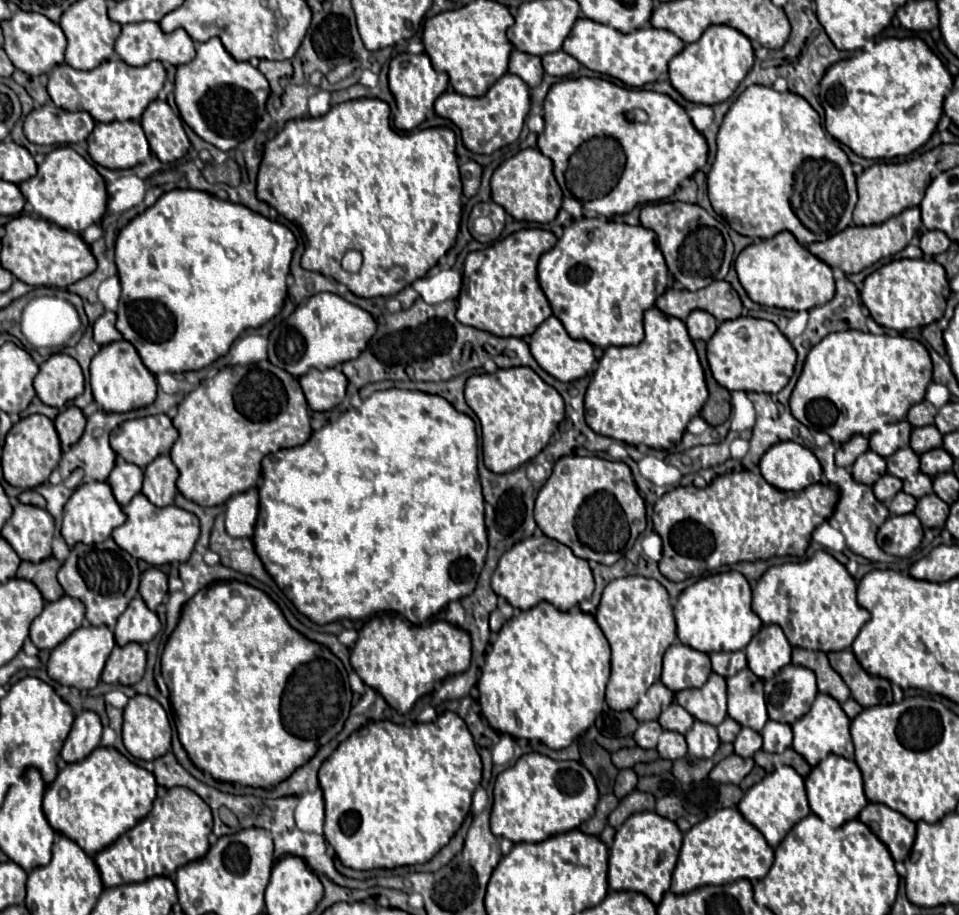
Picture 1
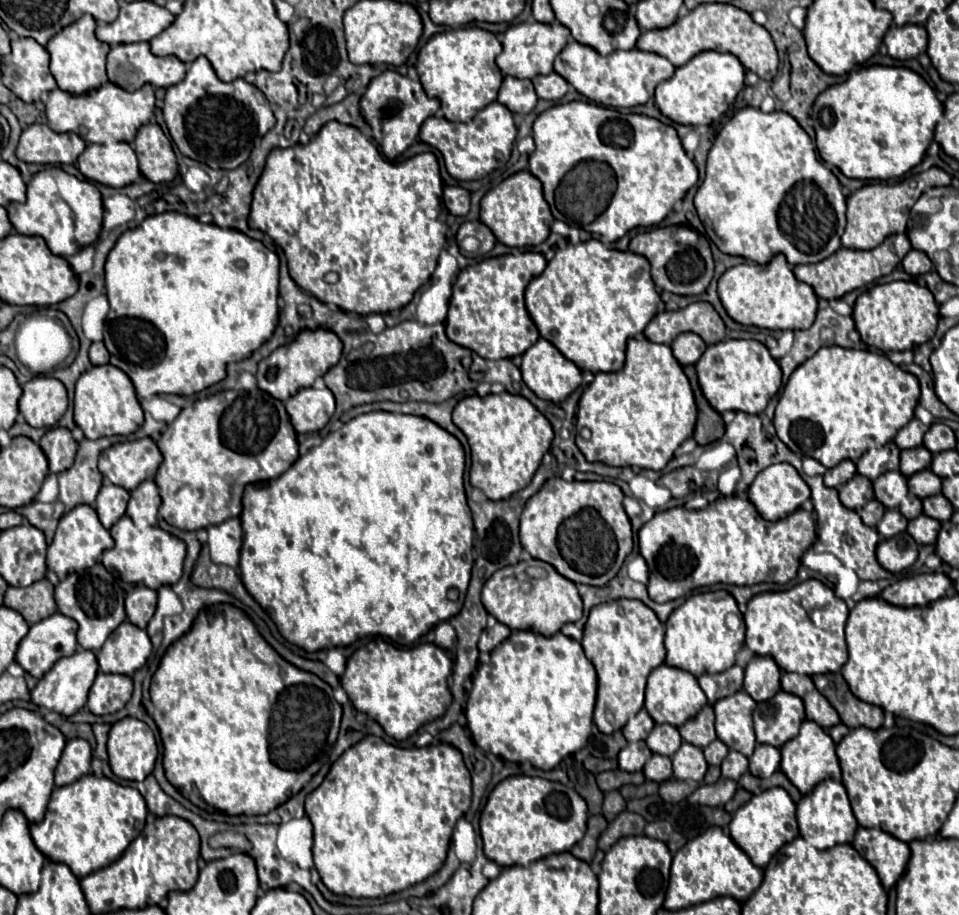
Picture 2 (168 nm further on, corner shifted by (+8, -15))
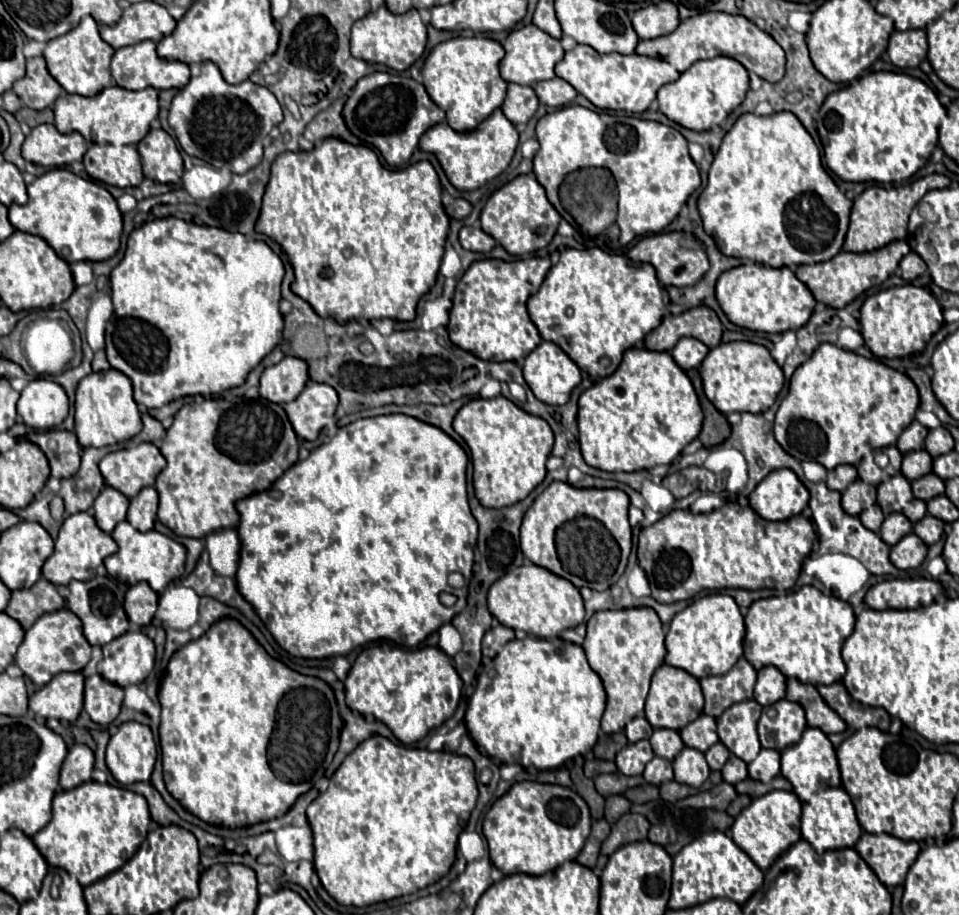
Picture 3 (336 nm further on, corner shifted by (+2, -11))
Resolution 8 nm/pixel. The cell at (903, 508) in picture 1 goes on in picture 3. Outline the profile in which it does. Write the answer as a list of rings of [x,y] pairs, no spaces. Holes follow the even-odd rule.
[[[894,512],[894,514],[886,516],[886,520],[884,520],[882,528],[880,528],[880,538],[882,538],[888,546],[892,546],[892,544],[896,544],[902,536],[906,536],[906,534],[910,534],[910,532],[912,532],[912,522],[910,522],[904,514]]]

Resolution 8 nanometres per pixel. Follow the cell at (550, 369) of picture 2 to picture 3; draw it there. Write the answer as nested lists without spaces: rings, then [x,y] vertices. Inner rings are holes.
[[[542,342],[538,344],[522,362],[524,368],[524,380],[528,382],[534,396],[546,404],[566,404],[570,398],[570,392],[580,384],[582,374],[576,362],[554,342]]]

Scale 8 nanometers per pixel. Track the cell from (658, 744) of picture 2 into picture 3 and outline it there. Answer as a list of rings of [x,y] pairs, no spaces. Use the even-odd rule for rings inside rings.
[[[656,728],[650,738],[650,744],[654,748],[654,754],[662,756],[666,760],[674,760],[674,756],[684,748],[680,734],[676,730],[668,730],[668,728]]]

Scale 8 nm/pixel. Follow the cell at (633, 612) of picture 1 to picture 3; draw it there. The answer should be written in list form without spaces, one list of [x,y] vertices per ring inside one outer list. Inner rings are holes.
[[[622,608],[622,610],[600,610],[588,620],[586,638],[582,648],[588,656],[590,666],[604,682],[608,702],[602,716],[602,730],[614,734],[624,730],[626,722],[644,714],[644,700],[650,688],[654,670],[664,662],[664,630],[658,614],[648,608]]]

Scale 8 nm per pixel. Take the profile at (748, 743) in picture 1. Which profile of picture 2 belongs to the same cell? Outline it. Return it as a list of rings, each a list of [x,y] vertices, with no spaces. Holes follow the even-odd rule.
[[[730,750],[728,756],[724,758],[722,766],[722,776],[724,778],[732,778],[732,780],[738,780],[744,772],[748,772],[748,758],[736,750]]]

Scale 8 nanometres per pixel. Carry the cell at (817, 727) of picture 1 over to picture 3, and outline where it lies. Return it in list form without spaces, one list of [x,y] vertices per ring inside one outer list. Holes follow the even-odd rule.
[[[806,728],[800,742],[782,750],[782,774],[792,782],[794,792],[802,802],[810,800],[822,786],[840,786],[842,784],[836,750],[820,728]]]

